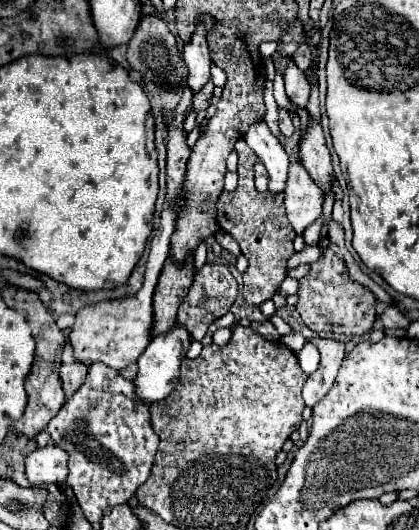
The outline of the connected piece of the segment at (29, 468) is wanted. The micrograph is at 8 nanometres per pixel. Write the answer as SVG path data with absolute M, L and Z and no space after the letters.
M56 445L38 447L26 457L26 477L32 485L64 483L68 475L68 455Z

